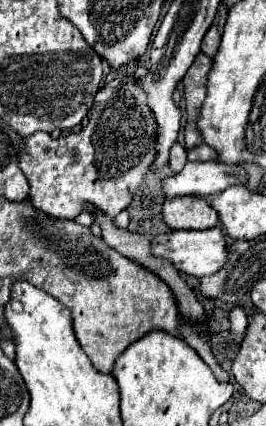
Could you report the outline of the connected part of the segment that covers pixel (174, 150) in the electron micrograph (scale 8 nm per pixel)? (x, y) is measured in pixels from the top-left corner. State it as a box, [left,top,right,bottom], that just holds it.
[169,143,187,173]

